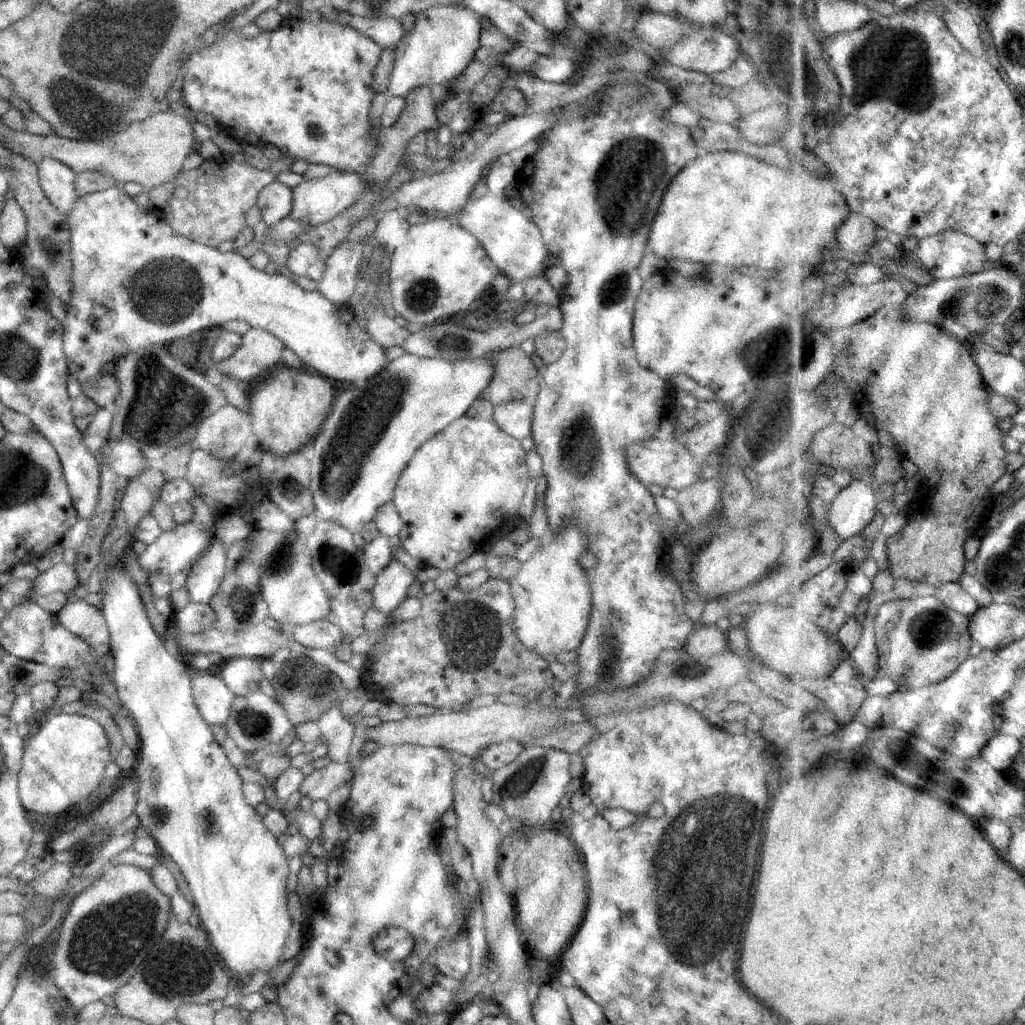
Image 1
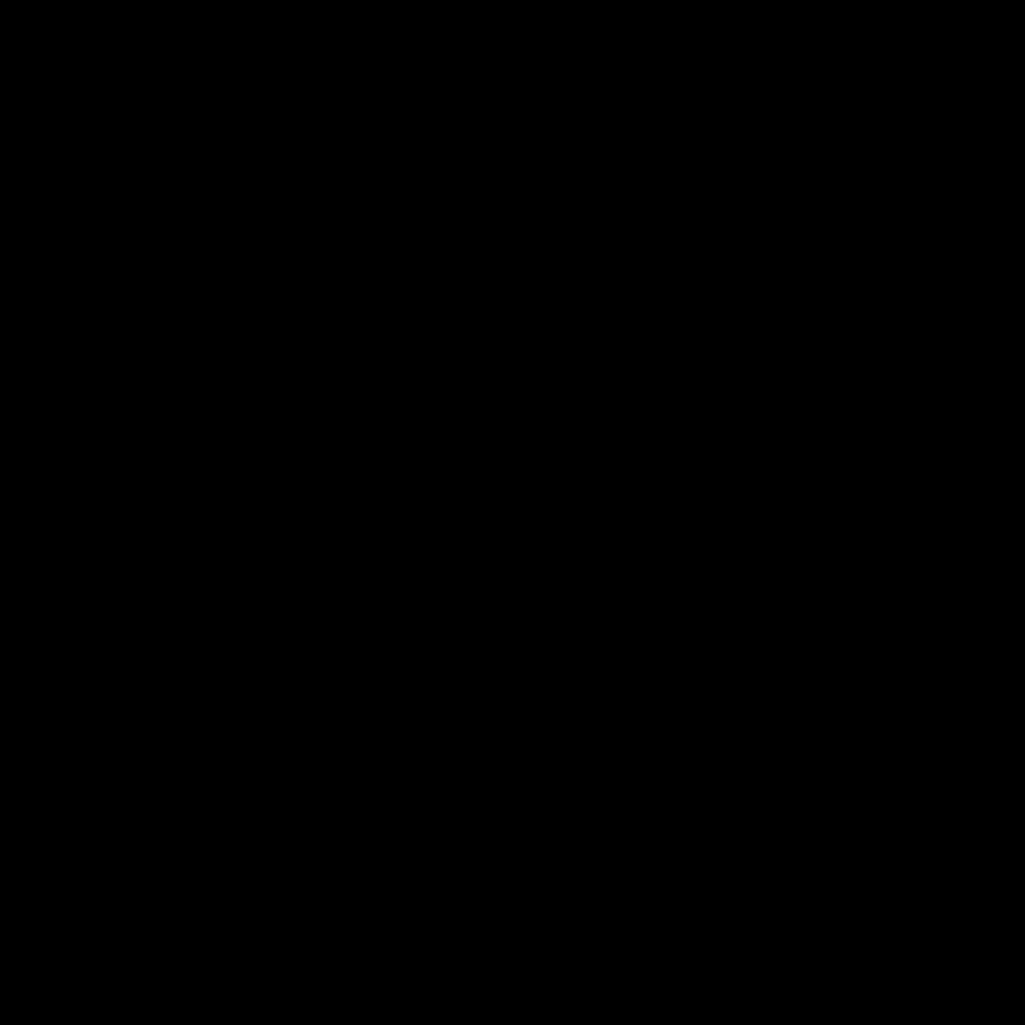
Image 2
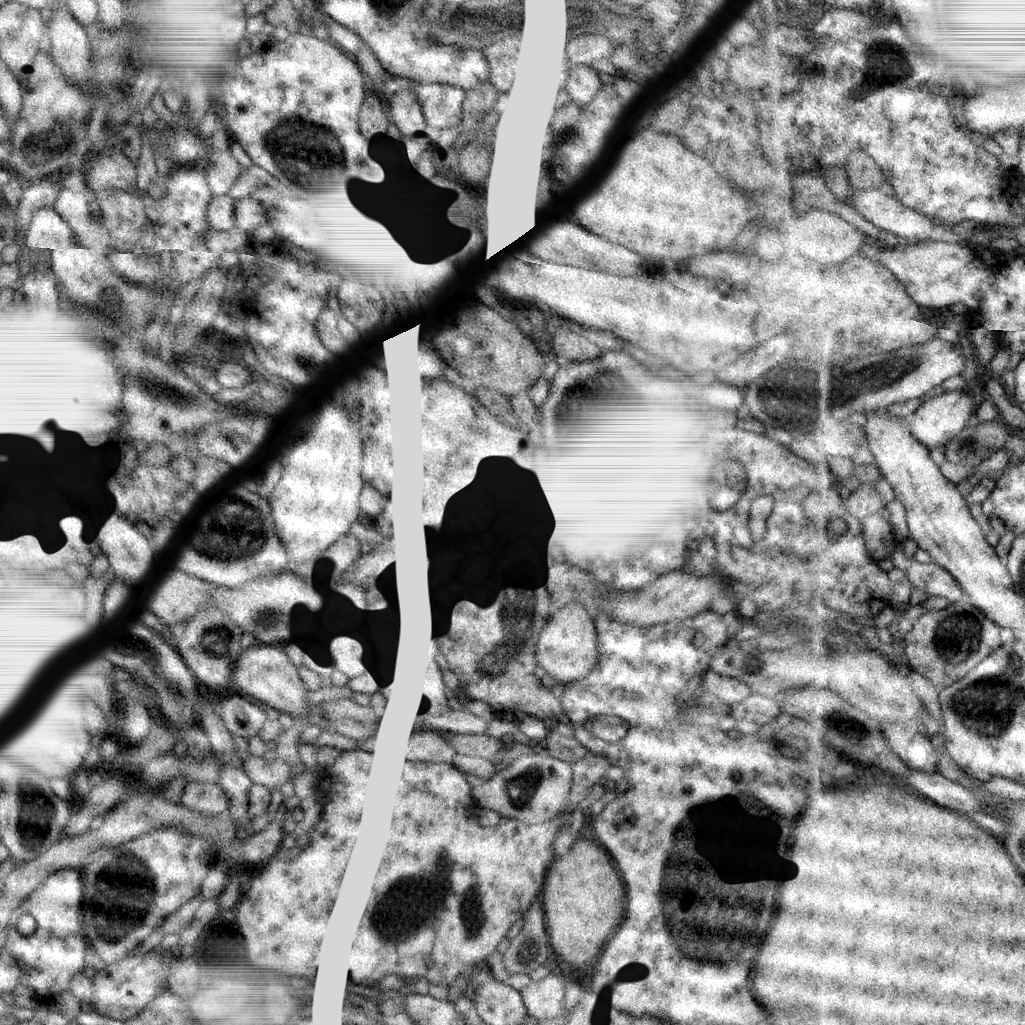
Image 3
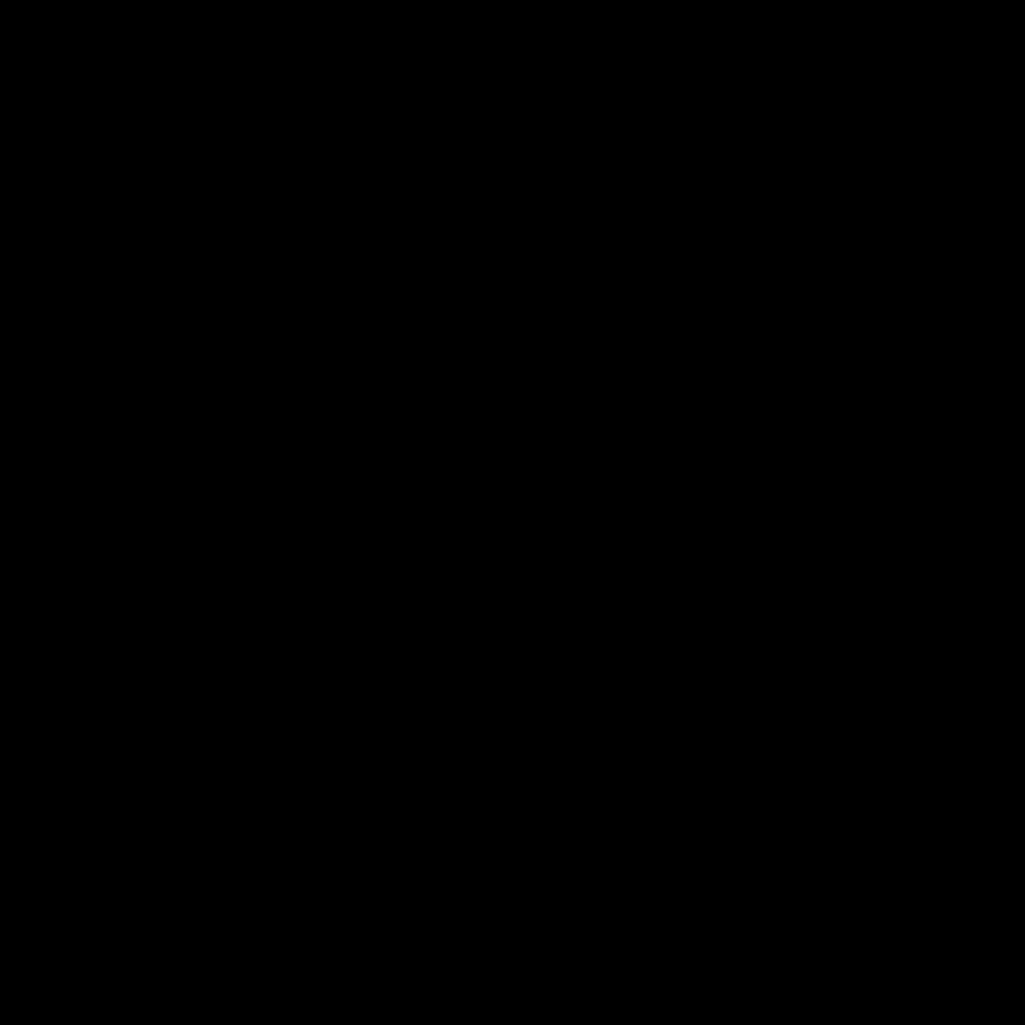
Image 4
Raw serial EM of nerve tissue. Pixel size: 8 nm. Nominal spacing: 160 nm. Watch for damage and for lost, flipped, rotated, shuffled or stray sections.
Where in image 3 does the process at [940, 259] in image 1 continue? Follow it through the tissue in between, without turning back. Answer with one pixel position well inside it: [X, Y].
[887, 213]

